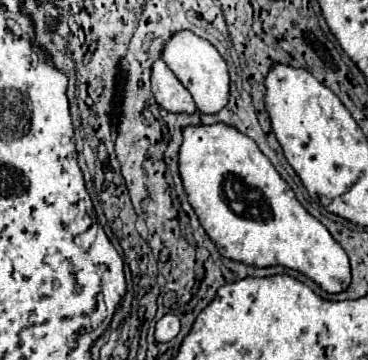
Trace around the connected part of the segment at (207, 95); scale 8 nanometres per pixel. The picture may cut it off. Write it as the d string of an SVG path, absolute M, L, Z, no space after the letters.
M188 30L174 34L174 38L170 38L170 42L166 42L166 46L162 50L162 60L176 74L176 78L184 84L184 88L192 94L196 108L202 114L216 114L230 100L230 78L228 78L226 62L218 54L218 50L204 38L188 32Z

